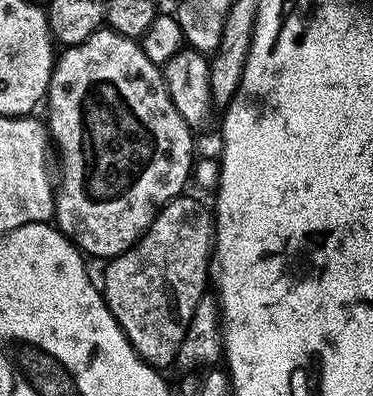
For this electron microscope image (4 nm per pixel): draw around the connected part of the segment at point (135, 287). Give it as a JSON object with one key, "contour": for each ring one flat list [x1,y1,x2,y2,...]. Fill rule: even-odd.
{"contour":[[189,194,169,200,148,230,124,254,105,261,100,291,108,310,124,330,128,342,145,364,166,370,173,365,186,327,203,295,212,272,214,230,212,216]]}

